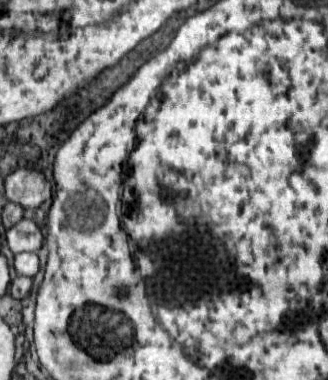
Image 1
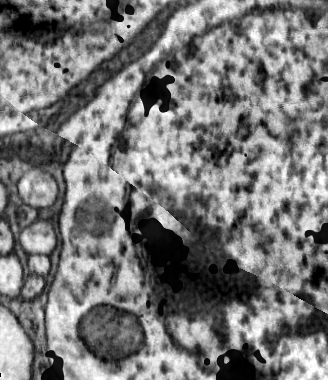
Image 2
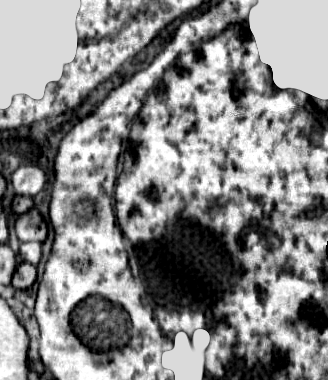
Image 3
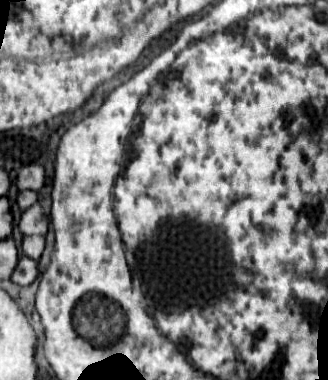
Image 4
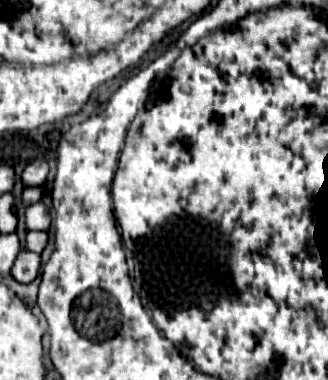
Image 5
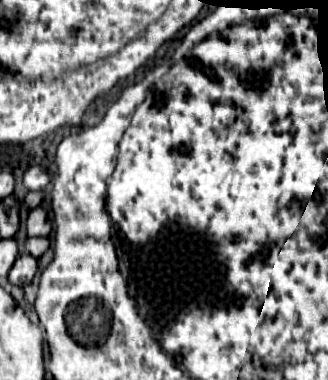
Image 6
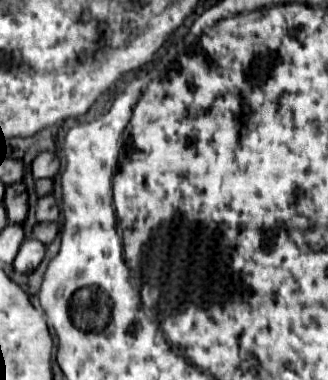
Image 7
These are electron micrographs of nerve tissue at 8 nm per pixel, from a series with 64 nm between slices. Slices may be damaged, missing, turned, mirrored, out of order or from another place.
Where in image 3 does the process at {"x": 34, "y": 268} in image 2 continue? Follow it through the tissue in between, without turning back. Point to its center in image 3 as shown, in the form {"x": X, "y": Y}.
{"x": 31, "y": 252}

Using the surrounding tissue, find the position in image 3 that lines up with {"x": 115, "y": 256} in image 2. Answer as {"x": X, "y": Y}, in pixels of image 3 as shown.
{"x": 105, "y": 250}

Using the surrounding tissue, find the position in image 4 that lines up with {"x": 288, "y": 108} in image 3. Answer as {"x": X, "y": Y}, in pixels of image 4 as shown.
{"x": 288, "y": 108}

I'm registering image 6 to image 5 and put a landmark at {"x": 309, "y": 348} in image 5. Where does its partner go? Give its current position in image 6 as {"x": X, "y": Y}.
{"x": 313, "y": 339}

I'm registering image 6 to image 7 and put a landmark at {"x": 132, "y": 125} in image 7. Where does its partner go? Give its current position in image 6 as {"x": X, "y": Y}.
{"x": 128, "y": 134}

